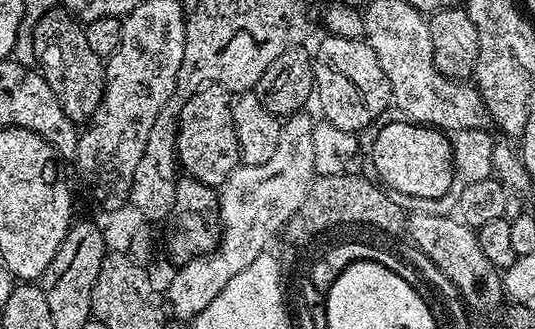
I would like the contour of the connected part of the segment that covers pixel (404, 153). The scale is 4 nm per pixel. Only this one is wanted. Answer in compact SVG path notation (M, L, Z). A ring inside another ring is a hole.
M409 120L389 123L370 142L369 149L375 160L375 169L379 172L378 180L388 190L396 189L397 192L404 193L404 198L420 196L421 199L437 199L451 191L456 184L448 134L430 125L417 125Z

